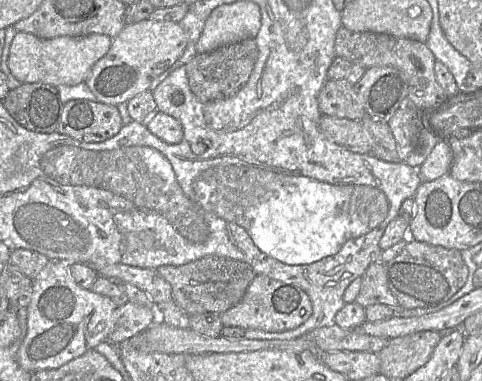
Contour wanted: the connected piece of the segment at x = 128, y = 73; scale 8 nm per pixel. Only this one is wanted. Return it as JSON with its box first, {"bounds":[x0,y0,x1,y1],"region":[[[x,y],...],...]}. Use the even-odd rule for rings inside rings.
{"bounds":[85,19,187,106],"region":[[[146,19],[125,25],[108,52],[94,64],[85,83],[101,103],[116,106],[127,102],[149,90],[152,80],[172,66],[186,46],[187,35],[178,22]]]}

